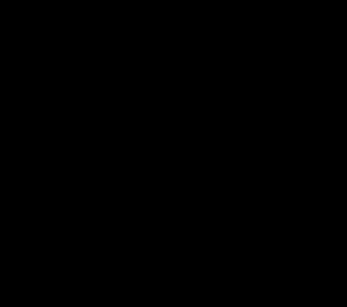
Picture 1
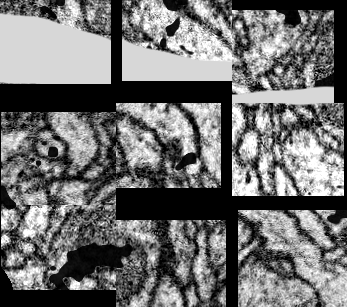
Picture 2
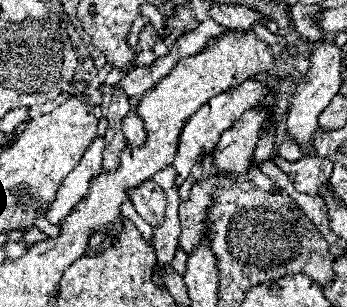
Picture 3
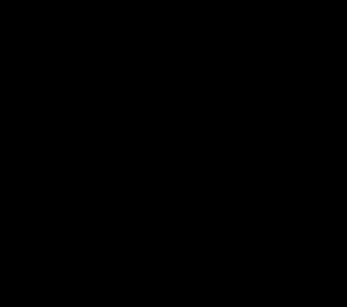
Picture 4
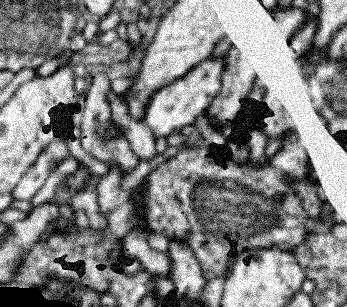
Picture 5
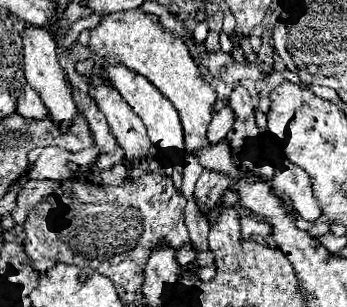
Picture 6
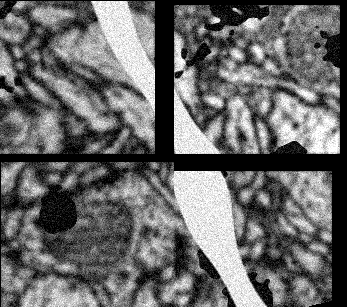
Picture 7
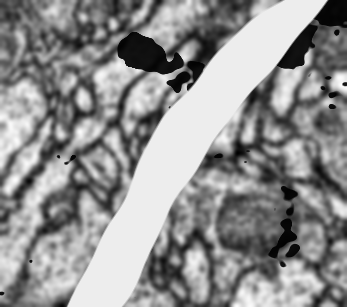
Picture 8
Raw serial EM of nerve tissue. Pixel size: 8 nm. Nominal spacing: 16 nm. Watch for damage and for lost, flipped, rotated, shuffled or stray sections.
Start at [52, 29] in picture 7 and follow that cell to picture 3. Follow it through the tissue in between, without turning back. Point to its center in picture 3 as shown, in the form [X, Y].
[234, 16]

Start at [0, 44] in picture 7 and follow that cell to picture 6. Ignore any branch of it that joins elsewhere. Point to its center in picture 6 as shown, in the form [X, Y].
[41, 70]

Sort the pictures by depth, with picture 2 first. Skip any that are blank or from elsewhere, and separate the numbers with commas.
2, 3, 8, 6, 5, 7

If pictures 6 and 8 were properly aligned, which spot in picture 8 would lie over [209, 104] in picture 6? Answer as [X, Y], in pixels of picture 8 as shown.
[97, 82]

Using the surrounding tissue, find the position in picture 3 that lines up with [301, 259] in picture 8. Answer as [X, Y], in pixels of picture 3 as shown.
[306, 277]

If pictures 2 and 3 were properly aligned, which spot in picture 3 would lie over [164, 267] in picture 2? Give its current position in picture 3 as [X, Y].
[207, 232]

